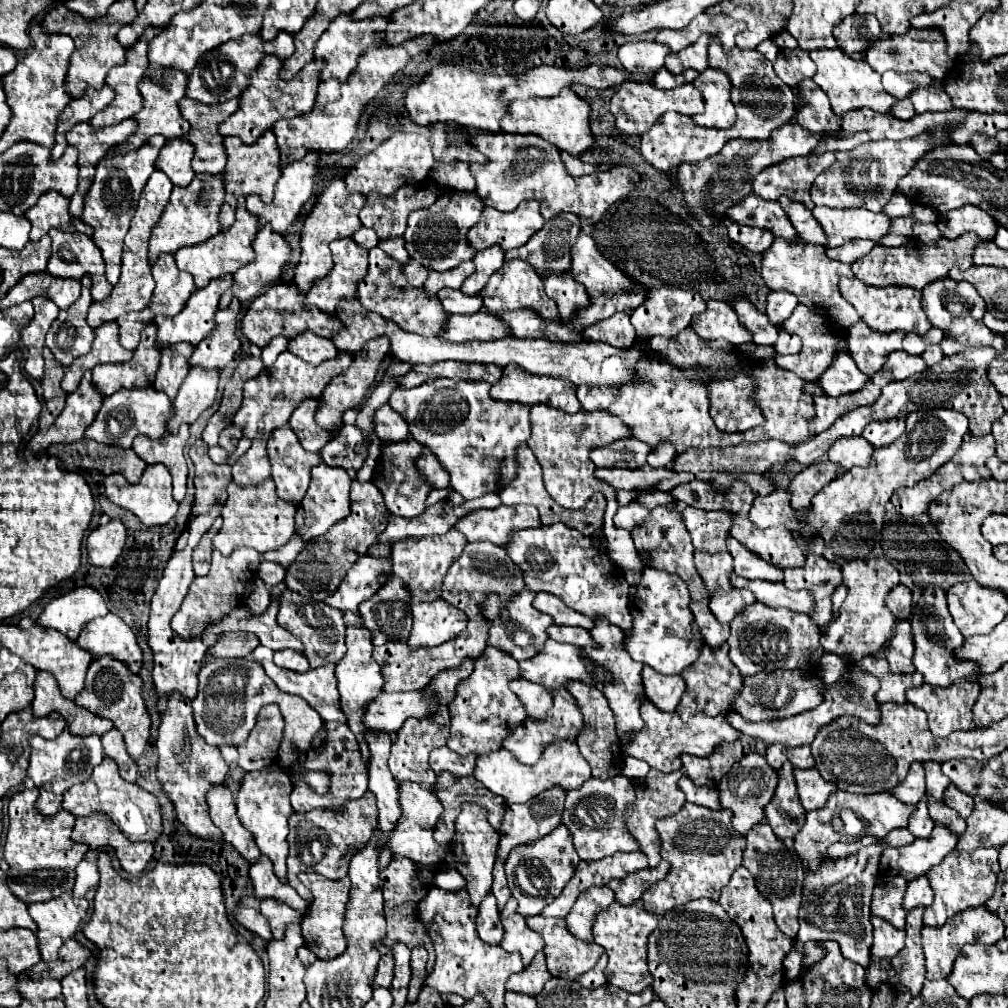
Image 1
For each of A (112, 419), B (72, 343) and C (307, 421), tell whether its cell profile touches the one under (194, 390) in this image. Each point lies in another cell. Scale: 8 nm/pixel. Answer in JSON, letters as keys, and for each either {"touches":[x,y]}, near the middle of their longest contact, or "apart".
{"A":{"touches":[170,416]},"B":"apart","C":"apart"}

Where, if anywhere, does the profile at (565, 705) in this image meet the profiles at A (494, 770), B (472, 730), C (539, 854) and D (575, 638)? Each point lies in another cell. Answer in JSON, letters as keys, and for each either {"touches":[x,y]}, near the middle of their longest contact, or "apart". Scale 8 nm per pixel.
{"A":{"touches":[540,756]},"B":{"touches":[512,732]},"C":"apart","D":"apart"}

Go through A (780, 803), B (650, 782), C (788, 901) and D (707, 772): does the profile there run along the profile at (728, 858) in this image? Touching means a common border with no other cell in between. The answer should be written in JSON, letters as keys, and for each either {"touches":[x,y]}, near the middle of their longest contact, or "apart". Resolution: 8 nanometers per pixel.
{"A":"apart","B":{"touches":[659,831]},"C":{"touches":[743,850]},"D":"apart"}

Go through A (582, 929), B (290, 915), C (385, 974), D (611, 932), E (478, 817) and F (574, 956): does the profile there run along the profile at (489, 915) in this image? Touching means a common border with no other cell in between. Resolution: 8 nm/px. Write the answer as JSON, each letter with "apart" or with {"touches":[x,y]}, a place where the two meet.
{"A":"apart","B":"apart","C":"apart","D":"apart","E":{"touches":[483,899]},"F":"apart"}

